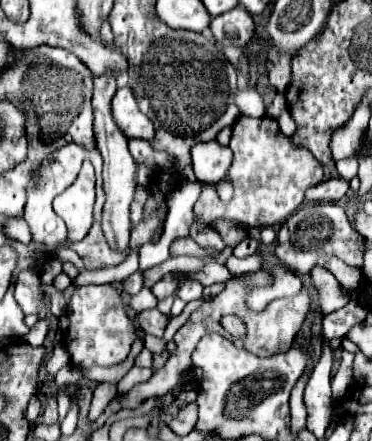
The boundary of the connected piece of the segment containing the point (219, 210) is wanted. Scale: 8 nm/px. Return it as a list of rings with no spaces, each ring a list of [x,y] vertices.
[[[268,115],[260,119],[240,117],[232,125],[230,149],[234,151],[234,161],[226,179],[234,185],[234,197],[226,203],[220,199],[216,183],[202,185],[200,197],[194,205],[194,219],[204,225],[212,225],[216,219],[228,219],[242,223],[248,229],[272,227],[292,215],[302,205],[306,191],[324,179],[322,165],[312,159],[312,153],[282,135],[276,119]]]

